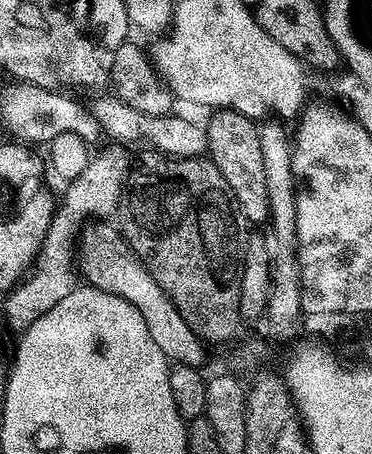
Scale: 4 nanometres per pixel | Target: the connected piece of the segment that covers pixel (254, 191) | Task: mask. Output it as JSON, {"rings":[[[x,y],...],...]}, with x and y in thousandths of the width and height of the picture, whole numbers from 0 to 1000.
{"rings":[[[583,240],[567,256],[551,280],[559,348],[626,419],[653,478],[669,491],[712,491],[723,482],[726,447],[691,271],[675,258],[621,240]]]}

